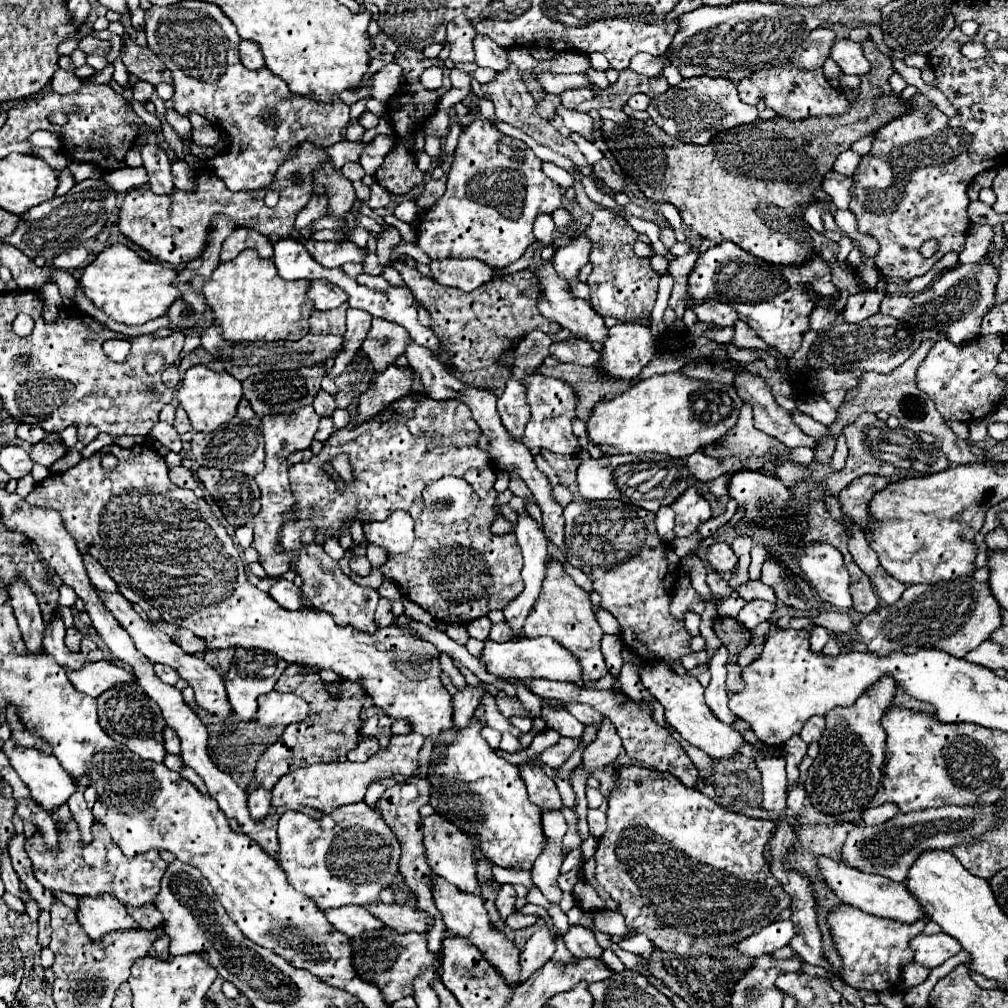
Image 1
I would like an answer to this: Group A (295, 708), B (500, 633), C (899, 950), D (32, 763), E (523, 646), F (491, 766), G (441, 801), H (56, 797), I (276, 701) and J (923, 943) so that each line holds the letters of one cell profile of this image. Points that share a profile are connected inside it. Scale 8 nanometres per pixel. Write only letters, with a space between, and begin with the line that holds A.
A I
B
C
D H
E
F G
J

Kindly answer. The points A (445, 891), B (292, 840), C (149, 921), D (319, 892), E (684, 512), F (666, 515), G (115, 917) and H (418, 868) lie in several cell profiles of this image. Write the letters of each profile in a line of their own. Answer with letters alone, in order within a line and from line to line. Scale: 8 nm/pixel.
A
B D
C
E
F
G
H

